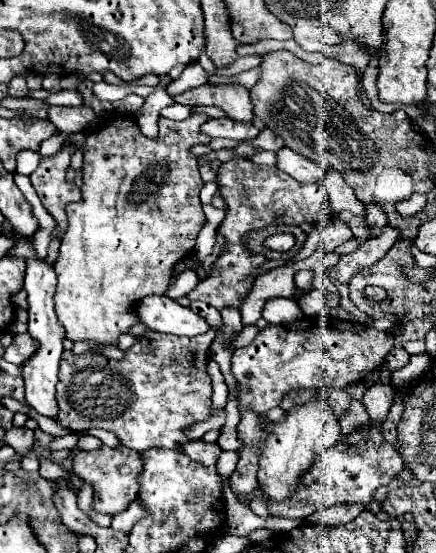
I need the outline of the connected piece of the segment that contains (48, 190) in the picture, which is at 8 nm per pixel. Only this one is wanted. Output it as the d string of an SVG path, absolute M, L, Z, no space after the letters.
M64 141L62 149L52 155L52 157L44 157L38 165L38 169L30 175L32 187L36 189L44 209L54 217L60 235L66 233L68 227L68 219L66 219L66 205L74 203L74 201L82 201L82 191L78 185L68 183L64 173L66 167L70 165L70 157L72 157L74 149L68 141Z

